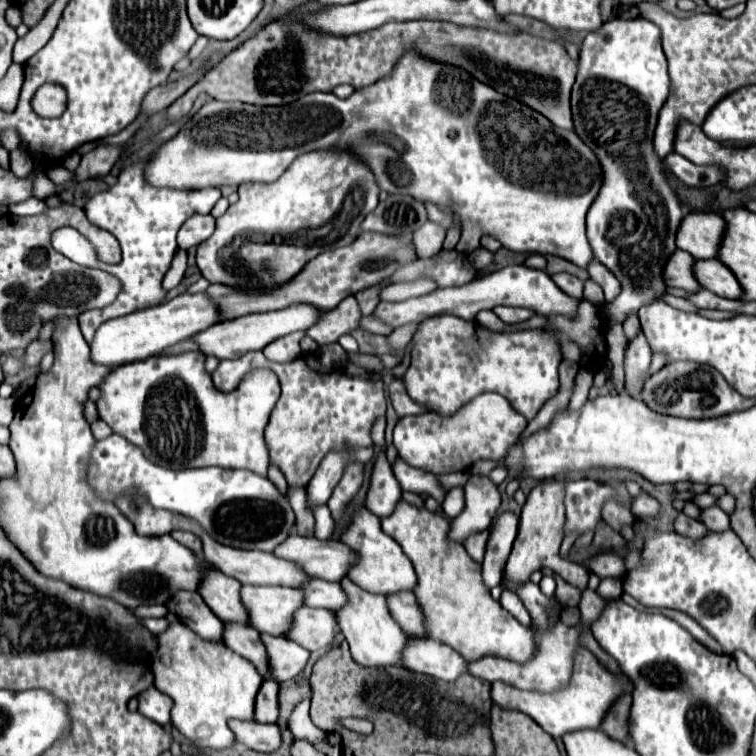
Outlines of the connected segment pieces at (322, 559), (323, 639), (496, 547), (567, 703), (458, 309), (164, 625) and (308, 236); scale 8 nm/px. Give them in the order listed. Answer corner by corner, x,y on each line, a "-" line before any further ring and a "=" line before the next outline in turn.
291,534
283,544
275,548
275,554
285,560
297,562
307,574
339,582
347,576
349,568
353,568
359,560
357,552
353,552
341,540
317,540
317,538
303,538
=
303,606
301,610
297,610
297,616
293,618
293,628
289,630
287,638
295,640
309,652
315,652
331,644
337,632
339,624
335,612
=
505,512
491,530
491,536
487,542
487,554
483,560
483,584
489,588
495,588
501,584
503,568
517,534
517,522
519,518
515,514
=
581,648
575,654
575,668
573,668
573,678
565,690
553,692
553,694
539,694
539,692
523,692
513,686
495,682
491,688
491,698
497,706
505,710
515,710
531,716
547,734
553,738
561,738
569,732
579,732
579,730
597,730
601,728
601,722
605,720
611,704
623,694
631,694
633,684
621,676
615,676
609,672
587,648
=
509,264
509,266
501,268
501,270
491,272
485,278
471,280
469,284
463,284
463,286
457,286
457,288
437,288
435,292
431,292
427,296
409,298
405,302
381,302
377,306
377,310
375,310
375,314
383,322
387,322
393,328
397,328
401,324
423,322
425,318
439,316
439,314
455,314
455,316
471,322
477,316
477,312
491,310
491,308
495,308
499,304
531,308
531,310
535,310
541,316
551,316
551,314
573,316
573,312
577,310
579,300
569,298
565,292
561,292
545,270
535,270
535,268
529,268
529,266
=
147,618
147,620
143,620
143,624
155,634
161,634
161,632
165,632
169,628
169,620
167,618
=
309,152
299,156
275,182
245,182
239,186
239,200
217,218
213,236
197,248
197,266
211,284
225,284
245,292
279,288
321,252
351,244
361,232
363,218
377,208
377,202
379,186
363,162
347,152

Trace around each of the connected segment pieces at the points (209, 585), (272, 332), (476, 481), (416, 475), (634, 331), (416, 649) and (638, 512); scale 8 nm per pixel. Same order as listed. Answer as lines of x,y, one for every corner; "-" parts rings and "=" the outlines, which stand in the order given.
209,572
199,586
199,594
209,604
209,608
223,622
237,622
251,626
245,604
241,602
241,582
225,576
223,572
=
297,304
297,306
289,306
283,310
273,310
273,312
261,312
261,314
247,314
241,318
233,318
233,320
223,320
217,322
213,326
209,326
207,330
199,332
193,336
193,342
199,346
199,352
205,356
215,356
219,360
225,358
239,358
249,350
263,350
269,342
287,336
291,332
297,330
307,330
309,326
313,326
319,318
321,310
317,310
315,306
307,306
307,304
=
471,474
469,482
465,484
465,508
451,520
449,538
463,544
473,532
487,530
499,504
501,496
497,486
487,476
=
397,458
397,462
393,464
393,472
403,490
415,492
415,494
427,492
427,496
433,496
437,502
443,502
447,490
441,486
441,482
435,474
425,472
421,468
413,468
413,466
405,464
401,458
=
631,313
623,322
623,330
625,336
630,340
634,338
640,331
641,326
637,313
=
411,638
409,646
403,652
403,662
405,668
413,672
421,672
445,682
453,682
459,676
469,674
465,658
457,650
433,638
=
647,494
638,496
632,504
631,512
636,517
656,516
659,513
660,504

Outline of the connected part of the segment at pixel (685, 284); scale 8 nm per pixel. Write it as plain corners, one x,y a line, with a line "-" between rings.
677,250
665,266
665,284
671,288
683,288
687,292
699,292
701,284
695,278
693,264
695,258
689,256
689,252

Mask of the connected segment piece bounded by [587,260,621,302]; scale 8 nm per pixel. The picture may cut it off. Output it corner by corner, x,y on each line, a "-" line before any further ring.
593,260
587,270
591,274
591,280
597,282
603,288
605,302
611,302
619,294
619,290
621,290
621,284
617,284
617,278
601,262
597,262
597,260

